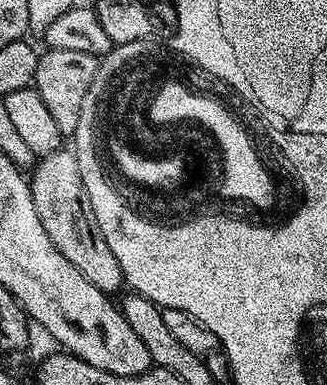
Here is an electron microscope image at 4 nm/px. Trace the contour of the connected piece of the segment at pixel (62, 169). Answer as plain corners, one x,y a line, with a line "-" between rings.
62,147
40,158
31,171
29,190
35,211
39,214
39,223
43,223
47,239
51,239
55,247
59,247
59,255
63,255
63,259
67,259
67,263
71,263
71,267
75,267
75,271
83,275
83,279
93,283
102,293
120,294
126,284
125,276
119,267
119,259
115,259
111,247
107,247
89,206
87,191
79,175
76,153

